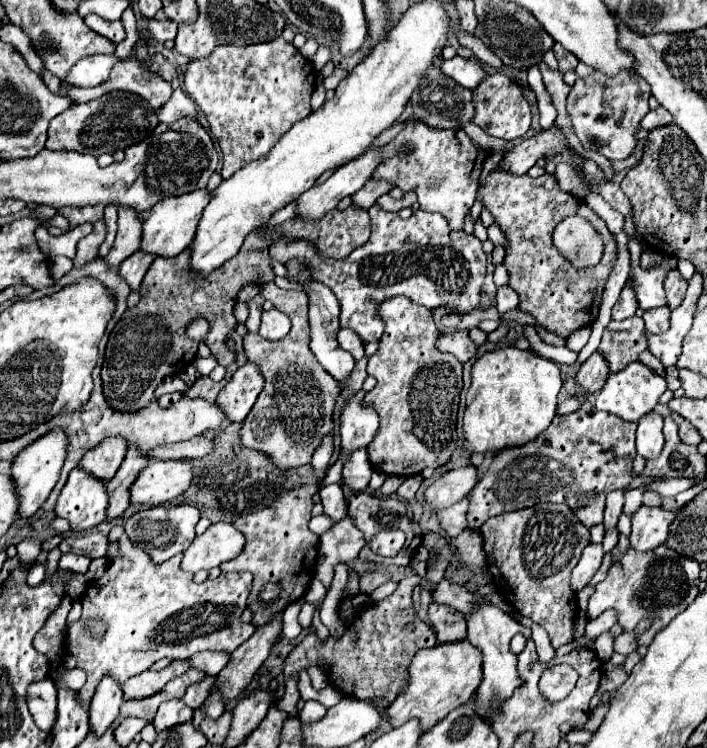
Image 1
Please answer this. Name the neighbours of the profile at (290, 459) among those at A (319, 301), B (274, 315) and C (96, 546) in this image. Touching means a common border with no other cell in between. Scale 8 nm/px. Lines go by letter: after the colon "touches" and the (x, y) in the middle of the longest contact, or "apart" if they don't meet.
A: touches (310, 348)
B: touches (289, 329)
C: apart

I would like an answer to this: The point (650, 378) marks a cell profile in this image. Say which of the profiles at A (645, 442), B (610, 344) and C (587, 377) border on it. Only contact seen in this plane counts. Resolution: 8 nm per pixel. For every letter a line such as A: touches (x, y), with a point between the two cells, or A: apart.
A: touches (645, 414)
B: touches (624, 367)
C: touches (603, 385)

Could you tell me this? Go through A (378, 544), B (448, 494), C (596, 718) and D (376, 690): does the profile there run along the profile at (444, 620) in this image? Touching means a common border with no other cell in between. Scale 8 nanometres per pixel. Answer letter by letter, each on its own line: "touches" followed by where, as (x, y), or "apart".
A: apart
B: apart
C: apart
D: touches (435, 634)

